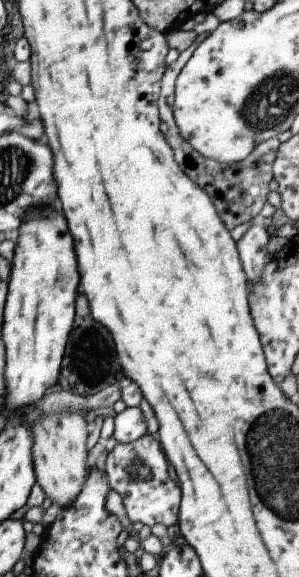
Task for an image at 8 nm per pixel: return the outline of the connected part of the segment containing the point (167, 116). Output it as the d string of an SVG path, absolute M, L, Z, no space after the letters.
M197 35L192 44L183 52L180 52L176 60L174 60L163 73L160 82L160 91L158 96L158 111L161 122L167 125L168 131L165 136L165 142L171 146L173 154L175 154L175 162L179 168L183 168L183 172L187 174L187 178L191 178L203 192L207 192L207 196L211 199L221 222L224 227L230 231L237 224L245 224L247 220L259 219L261 207L266 203L269 188L267 184L271 182L272 162L275 158L279 141L272 138L260 142L255 148L243 159L233 164L233 166L225 166L213 160L205 160L201 158L195 150L191 150L189 145L179 136L177 127L175 126L172 115L172 104L174 101L174 84L179 74L180 68L187 62L193 49L207 35Z

